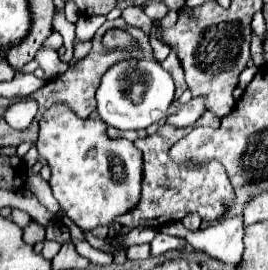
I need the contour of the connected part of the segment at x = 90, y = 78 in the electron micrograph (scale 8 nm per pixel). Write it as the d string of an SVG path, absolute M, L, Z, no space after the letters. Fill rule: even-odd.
M116 18L114 20L106 21L106 24L96 32L96 36L94 36L94 46L92 46L92 50L90 50L90 54L86 56L86 58L82 58L76 66L72 66L72 68L68 68L64 74L60 74L60 76L56 76L56 78L52 78L48 84L44 84L40 90L36 90L34 94L32 94L32 98L38 102L38 116L46 110L46 108L50 108L50 104L52 102L56 102L56 100L62 100L62 102L66 102L66 104L70 104L70 108L80 116L80 118L88 118L94 110L96 110L96 100L94 100L94 92L96 92L96 88L98 88L98 82L100 82L100 78L102 78L102 74L114 64L114 62L118 62L118 60L122 60L122 58L126 58L126 56L142 56L142 58L152 58L152 48L150 48L150 44L148 44L148 38L146 38L146 34L137 27L128 26L122 18ZM110 28L120 28L120 30L126 30L130 36L138 36L138 44L140 44L140 48L138 50L108 50L108 48L104 48L102 46L102 36L106 34L106 30L110 30Z

